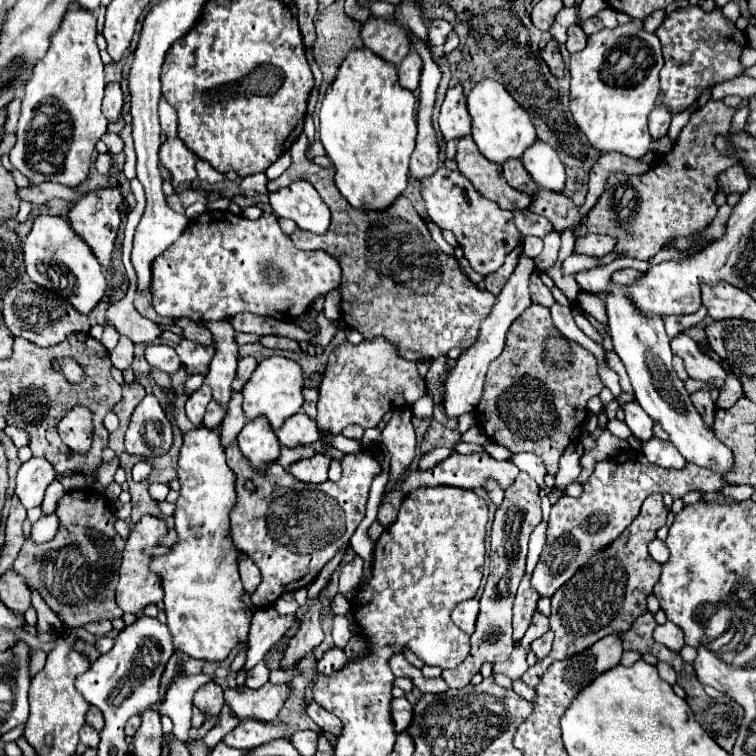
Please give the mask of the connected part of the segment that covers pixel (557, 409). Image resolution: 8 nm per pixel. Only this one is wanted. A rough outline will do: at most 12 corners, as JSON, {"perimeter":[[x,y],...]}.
{"perimeter":[[533,303],[489,366],[477,418],[489,440],[555,476],[601,392],[597,358]]}

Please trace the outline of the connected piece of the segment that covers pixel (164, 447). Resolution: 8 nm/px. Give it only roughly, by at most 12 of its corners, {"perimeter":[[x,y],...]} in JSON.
{"perimeter":[[153,394],[133,410],[125,450],[155,458],[173,442]]}

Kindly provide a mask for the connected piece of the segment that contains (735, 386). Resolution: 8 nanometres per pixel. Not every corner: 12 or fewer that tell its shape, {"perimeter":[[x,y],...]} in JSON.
{"perimeter":[[729,374],[719,388],[717,408],[727,410],[743,398],[741,382]]}

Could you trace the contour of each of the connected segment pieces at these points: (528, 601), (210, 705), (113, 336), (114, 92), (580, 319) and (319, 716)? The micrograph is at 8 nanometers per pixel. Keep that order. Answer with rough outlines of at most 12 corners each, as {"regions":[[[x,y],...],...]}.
{"regions":[[[527,572],[513,604],[515,640],[523,638],[539,594]],[[203,684],[193,698],[201,712],[219,714],[223,688]],[[105,322],[101,344],[113,350],[119,342],[119,332],[113,324]],[[109,82],[103,96],[103,114],[109,122],[121,116],[123,92]],[[573,308],[575,324],[597,344],[601,344],[599,332],[591,326],[587,316]],[[317,702],[307,706],[309,716],[321,730],[337,736],[339,718]]]}

